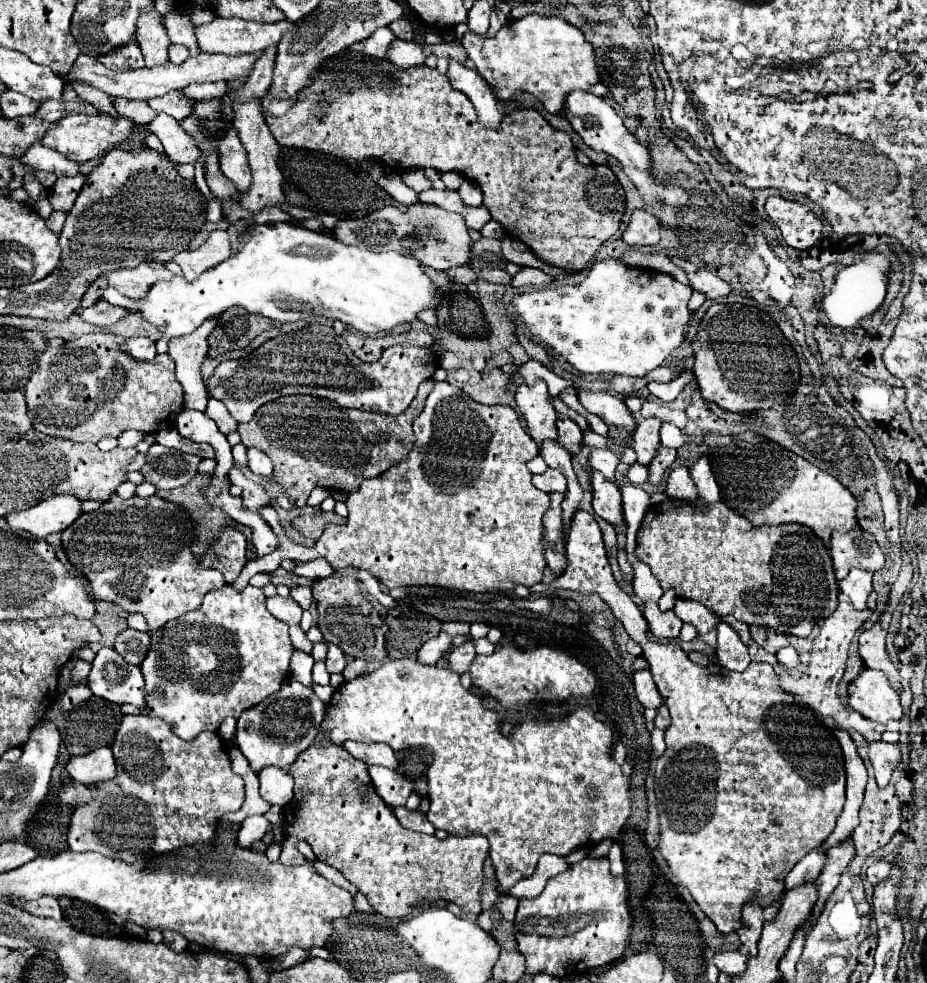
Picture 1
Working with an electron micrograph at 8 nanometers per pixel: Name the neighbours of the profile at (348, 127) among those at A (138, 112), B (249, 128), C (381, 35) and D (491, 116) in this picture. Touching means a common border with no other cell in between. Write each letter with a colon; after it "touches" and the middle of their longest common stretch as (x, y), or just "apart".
A: apart
B: touches (270, 131)
C: touches (365, 54)
D: touches (473, 106)

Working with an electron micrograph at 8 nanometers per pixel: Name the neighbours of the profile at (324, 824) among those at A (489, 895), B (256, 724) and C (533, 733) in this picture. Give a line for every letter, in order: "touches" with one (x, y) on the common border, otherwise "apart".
A: touches (482, 882)
B: touches (300, 753)
C: touches (475, 833)

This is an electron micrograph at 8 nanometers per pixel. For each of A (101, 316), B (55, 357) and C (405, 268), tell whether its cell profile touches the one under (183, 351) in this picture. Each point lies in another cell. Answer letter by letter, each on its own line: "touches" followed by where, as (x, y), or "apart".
A: apart
B: touches (176, 378)
C: touches (190, 332)

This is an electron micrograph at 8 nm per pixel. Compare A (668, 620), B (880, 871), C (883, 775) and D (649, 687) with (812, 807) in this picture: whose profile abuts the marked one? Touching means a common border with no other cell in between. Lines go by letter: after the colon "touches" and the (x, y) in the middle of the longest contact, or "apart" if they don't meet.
A: touches (646, 621)
B: apart
C: apart
D: touches (656, 685)

